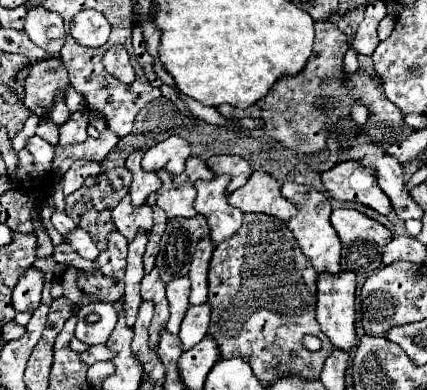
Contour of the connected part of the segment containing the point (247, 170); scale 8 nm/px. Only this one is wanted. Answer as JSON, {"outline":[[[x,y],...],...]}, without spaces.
{"outline":[[[213,155],[207,159],[207,165],[213,173],[221,175],[221,173],[229,173],[231,175],[231,183],[229,183],[229,193],[233,193],[235,189],[243,187],[251,175],[251,165],[239,157],[239,155]]]}

